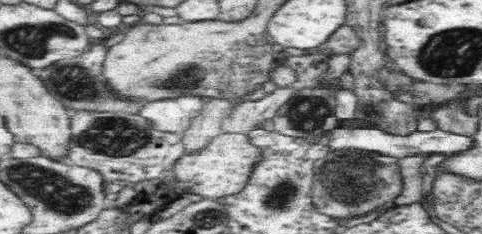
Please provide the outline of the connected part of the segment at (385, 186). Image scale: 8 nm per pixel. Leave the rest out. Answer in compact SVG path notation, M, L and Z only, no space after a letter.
M336 150L327 158L327 162L321 164L321 168L314 170L313 184L311 185L311 202L315 209L327 217L334 218L356 218L367 215L381 208L383 204L393 204L393 200L402 192L402 174L398 158L391 158L378 152L343 152Z

